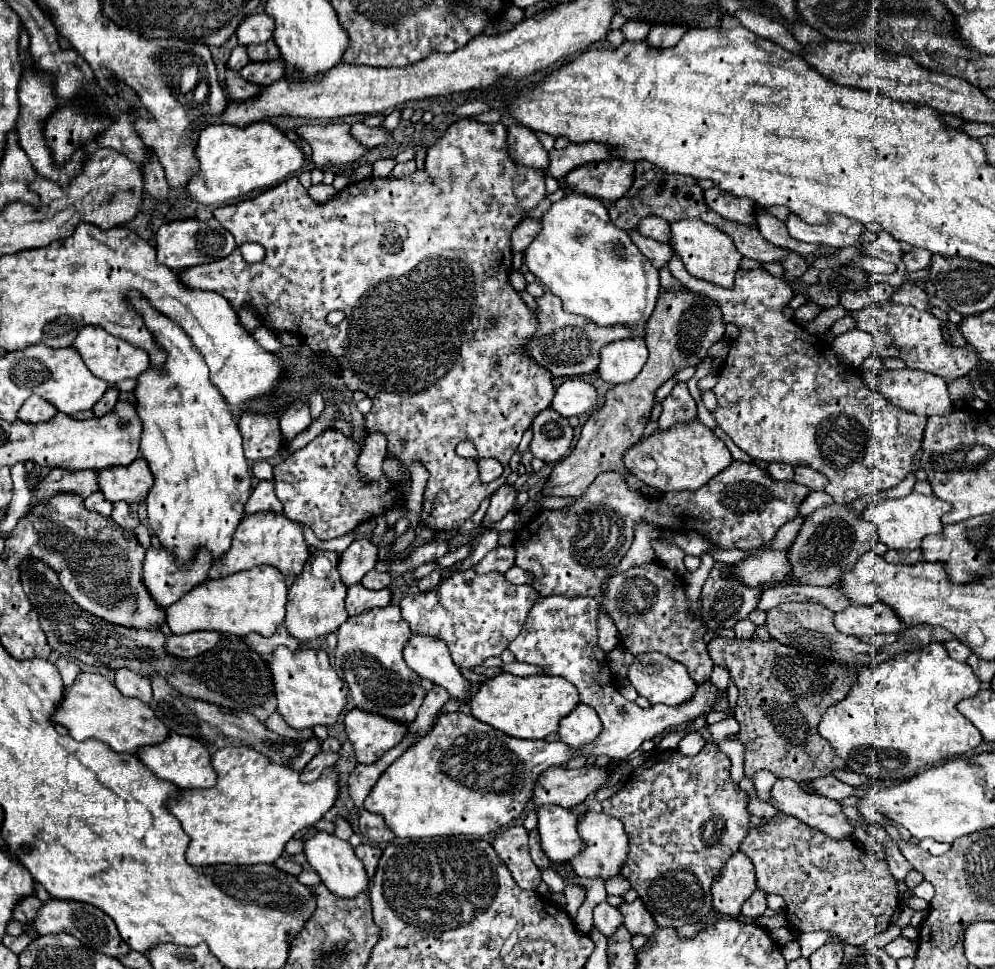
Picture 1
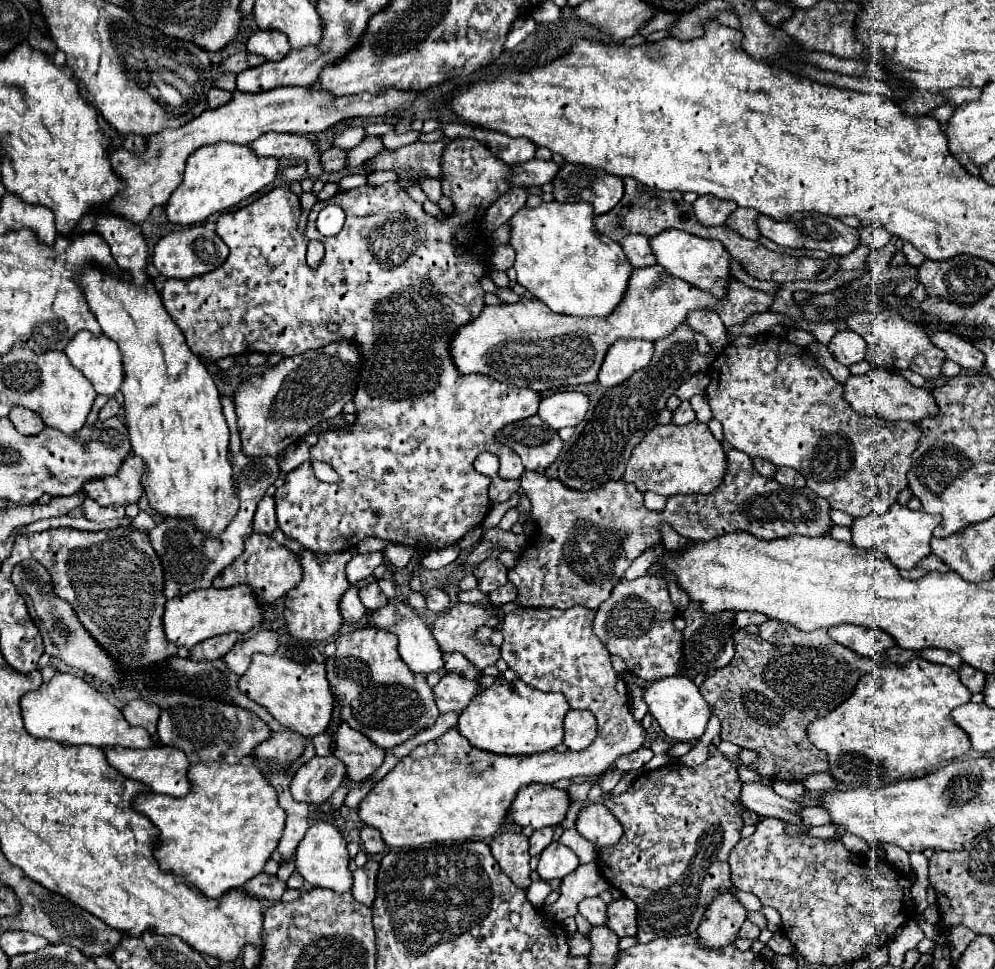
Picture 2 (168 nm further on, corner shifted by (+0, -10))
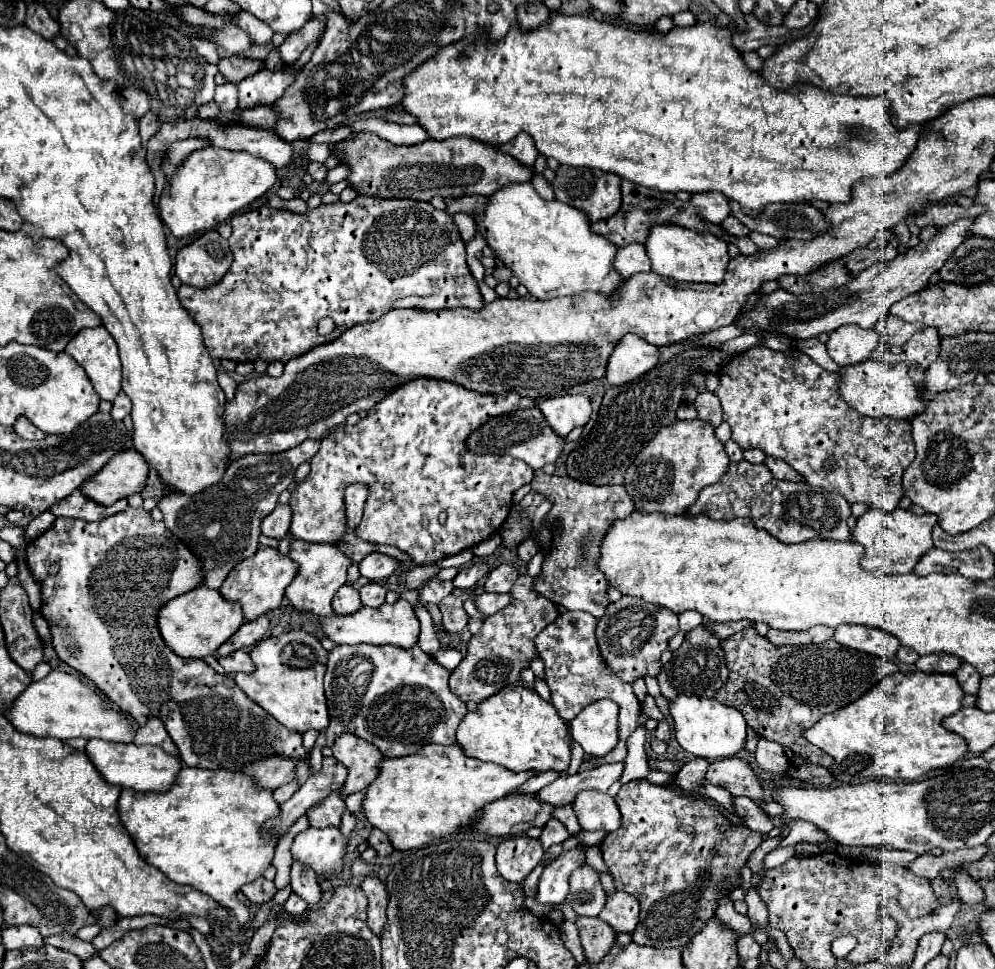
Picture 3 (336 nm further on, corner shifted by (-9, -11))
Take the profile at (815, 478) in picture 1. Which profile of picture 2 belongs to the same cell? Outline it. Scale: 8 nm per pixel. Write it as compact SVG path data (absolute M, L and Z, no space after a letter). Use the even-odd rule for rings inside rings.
M777 468L775 470L775 476L773 476L779 484L783 484L783 486L797 486L797 488L803 488L805 486L805 478L797 472L797 470L793 470L793 468Z

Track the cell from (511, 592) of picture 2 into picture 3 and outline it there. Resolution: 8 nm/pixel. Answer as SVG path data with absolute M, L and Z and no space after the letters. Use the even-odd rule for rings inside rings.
M482 593L478 597L478 601L476 601L476 607L484 615L492 615L492 613L496 613L498 609L502 609L502 607L506 607L510 603L512 603L512 595L510 593L500 593L500 595L496 595L496 593Z

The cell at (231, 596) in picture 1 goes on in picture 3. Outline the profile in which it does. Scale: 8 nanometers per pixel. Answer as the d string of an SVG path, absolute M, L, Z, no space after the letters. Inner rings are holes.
M196 587L190 593L178 595L158 615L158 625L166 645L184 659L204 659L206 655L214 655L216 649L230 639L242 625L242 605L226 601L220 591L208 587Z

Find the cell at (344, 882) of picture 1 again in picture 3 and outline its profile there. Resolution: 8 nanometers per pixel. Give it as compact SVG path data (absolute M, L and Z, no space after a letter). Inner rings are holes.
M338 827L314 829L298 833L292 845L292 857L314 869L318 877L336 881L344 871L344 857L348 853L348 837Z

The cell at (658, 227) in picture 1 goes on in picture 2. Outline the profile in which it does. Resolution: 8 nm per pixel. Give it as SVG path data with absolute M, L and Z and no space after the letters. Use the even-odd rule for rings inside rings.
M629 234L619 244L633 268L645 268L645 266L655 264L655 256L649 248L649 238L639 236L639 234Z

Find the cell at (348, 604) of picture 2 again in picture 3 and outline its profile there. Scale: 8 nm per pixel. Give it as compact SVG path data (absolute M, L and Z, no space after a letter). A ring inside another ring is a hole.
M352 585L342 587L338 595L334 595L334 611L338 611L338 615L352 615L360 607L362 607L360 595Z

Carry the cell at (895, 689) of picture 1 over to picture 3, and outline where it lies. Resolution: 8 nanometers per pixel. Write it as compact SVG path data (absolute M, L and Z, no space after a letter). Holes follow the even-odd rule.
M898 671L884 677L858 701L824 715L804 737L834 757L832 775L840 783L856 785L866 779L916 781L928 771L952 765L968 753L966 739L942 725L944 717L962 709L962 699L964 691L954 675Z

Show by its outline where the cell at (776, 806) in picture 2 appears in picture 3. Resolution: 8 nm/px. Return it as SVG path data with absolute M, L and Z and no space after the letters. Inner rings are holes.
M730 757L730 759L712 761L706 773L706 779L714 785L726 787L736 797L744 795L744 797L750 797L752 801L764 799L764 789L760 785L760 779L754 775L752 767L744 759Z

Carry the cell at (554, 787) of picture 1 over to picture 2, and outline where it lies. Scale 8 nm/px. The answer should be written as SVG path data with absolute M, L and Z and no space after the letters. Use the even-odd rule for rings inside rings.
M527 784L521 788L509 810L509 824L545 828L557 826L569 808L569 796L565 790L557 790L551 784Z

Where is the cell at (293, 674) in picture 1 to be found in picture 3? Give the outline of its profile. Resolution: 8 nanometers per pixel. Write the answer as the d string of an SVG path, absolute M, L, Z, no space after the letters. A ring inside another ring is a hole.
M288 631L278 637L268 637L262 643L258 643L252 651L252 661L256 665L256 671L246 675L246 673L236 673L234 681L238 687L260 707L264 707L276 721L286 725L292 731L306 733L310 729L324 731L330 723L328 715L328 705L326 705L326 695L324 695L324 673L326 673L326 661L328 661L328 651L320 645L320 641L304 631Z

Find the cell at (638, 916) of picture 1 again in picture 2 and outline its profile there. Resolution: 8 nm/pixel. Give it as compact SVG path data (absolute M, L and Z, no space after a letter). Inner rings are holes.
M619 898L607 904L607 926L619 936L637 936L637 906L629 898Z

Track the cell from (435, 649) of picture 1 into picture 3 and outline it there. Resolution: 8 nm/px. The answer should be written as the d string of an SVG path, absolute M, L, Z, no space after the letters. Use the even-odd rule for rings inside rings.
M398 599L394 605L384 603L382 607L362 607L360 611L356 611L354 615L336 615L334 619L322 619L322 627L324 633L338 645L354 645L354 643L372 643L372 645L396 645L402 649L412 649L418 645L418 637L420 637L420 621L414 613L414 607L404 601Z

